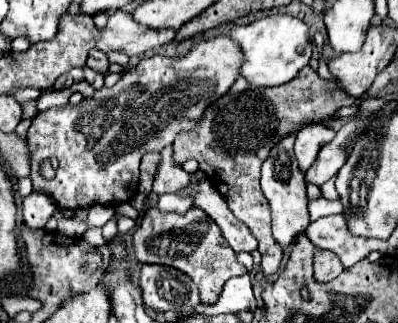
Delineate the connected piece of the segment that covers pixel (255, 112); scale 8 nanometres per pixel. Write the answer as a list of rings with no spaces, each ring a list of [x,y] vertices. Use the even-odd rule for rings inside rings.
[[[311,66],[301,70],[289,84],[273,88],[253,88],[243,76],[239,76],[233,88],[205,110],[197,128],[193,128],[193,132],[179,132],[173,142],[175,164],[183,166],[185,160],[195,158],[221,196],[227,198],[231,212],[257,238],[257,250],[263,256],[261,270],[267,278],[279,270],[283,252],[271,236],[271,212],[259,184],[261,164],[269,158],[269,152],[277,146],[281,136],[289,136],[307,124],[323,122],[341,106],[359,106],[365,98],[367,94],[361,98],[347,96],[345,90],[331,80],[323,80]]]

